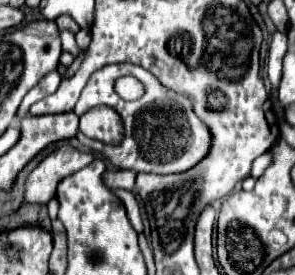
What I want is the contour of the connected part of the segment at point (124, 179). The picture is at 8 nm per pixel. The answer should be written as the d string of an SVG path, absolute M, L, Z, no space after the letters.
M131 170L106 171L103 174L103 183L111 190L117 190L117 188L133 190L135 172L131 172Z

